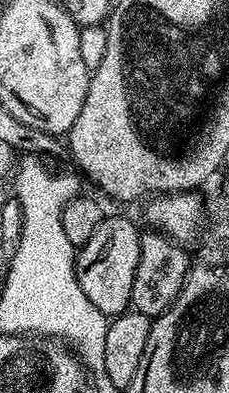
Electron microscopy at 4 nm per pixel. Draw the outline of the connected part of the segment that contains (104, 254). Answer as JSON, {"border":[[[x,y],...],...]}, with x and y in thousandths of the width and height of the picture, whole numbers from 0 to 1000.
{"border":[[[467,547],[397,608],[328,644],[336,718],[362,730],[362,751],[397,761],[410,781],[489,812],[550,794],[572,776],[572,720],[590,720],[590,679],[607,679],[607,618],[620,585],[563,552]]]}

